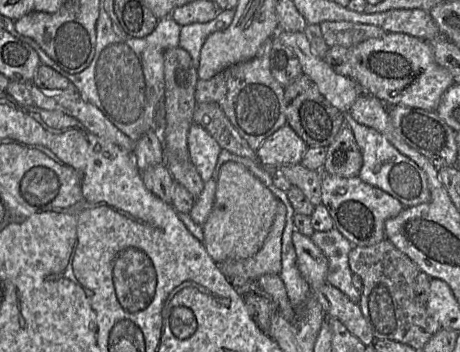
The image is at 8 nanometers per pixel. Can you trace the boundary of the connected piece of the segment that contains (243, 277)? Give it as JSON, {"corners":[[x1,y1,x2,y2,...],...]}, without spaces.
{"corners":[[278,200,274,221,259,251,245,259,226,260,219,264,227,280,237,290,266,274,279,275,282,268,282,234,286,225,287,208]]}

